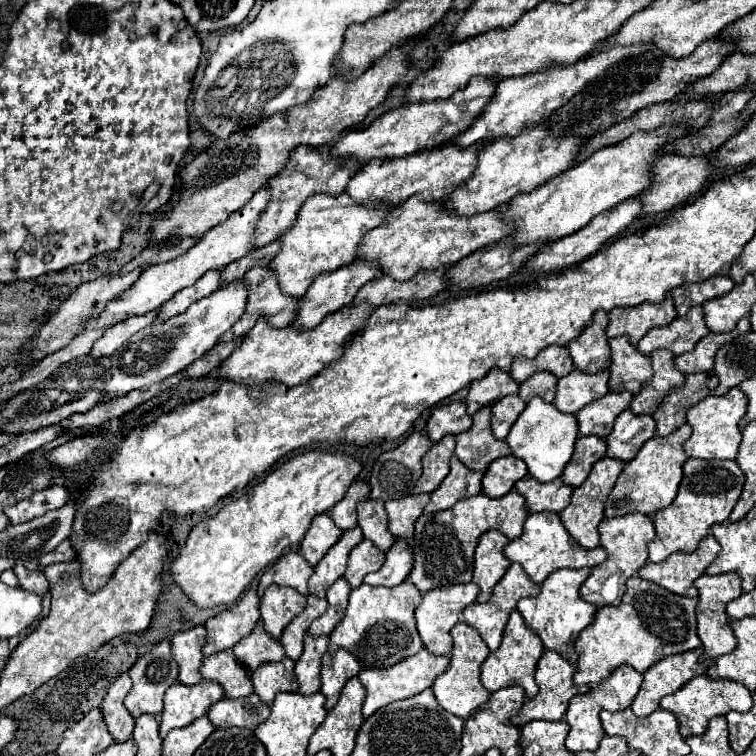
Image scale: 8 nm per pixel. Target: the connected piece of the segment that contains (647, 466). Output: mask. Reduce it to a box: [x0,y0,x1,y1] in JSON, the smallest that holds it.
[604,424,692,518]

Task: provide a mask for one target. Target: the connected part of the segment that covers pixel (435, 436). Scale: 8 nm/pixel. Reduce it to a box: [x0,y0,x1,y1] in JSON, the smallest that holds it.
[426,402,472,442]

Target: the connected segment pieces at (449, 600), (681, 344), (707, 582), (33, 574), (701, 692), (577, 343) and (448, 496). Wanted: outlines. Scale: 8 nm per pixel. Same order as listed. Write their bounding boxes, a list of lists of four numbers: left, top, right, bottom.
[[416,582,478,656],[636,306,710,354],[696,572,742,658],[14,560,48,596],[660,676,752,738],[566,312,610,374],[424,456,482,514]]

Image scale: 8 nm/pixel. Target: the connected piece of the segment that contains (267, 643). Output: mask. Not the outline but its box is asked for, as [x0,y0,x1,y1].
[232,620,284,670]

